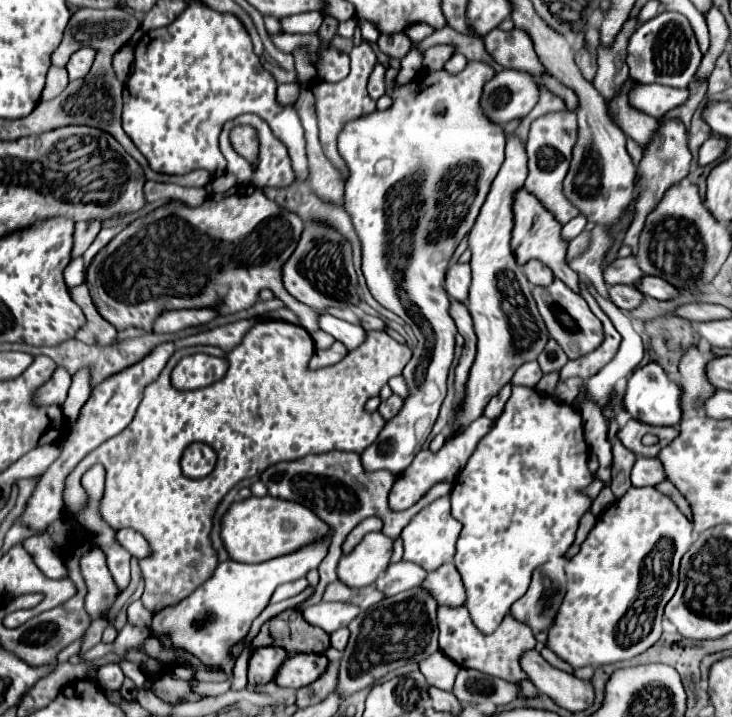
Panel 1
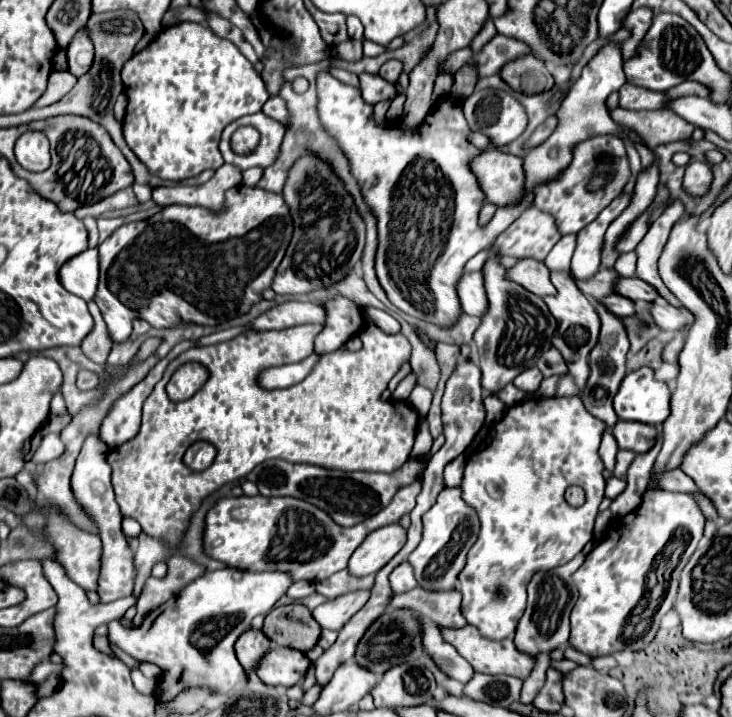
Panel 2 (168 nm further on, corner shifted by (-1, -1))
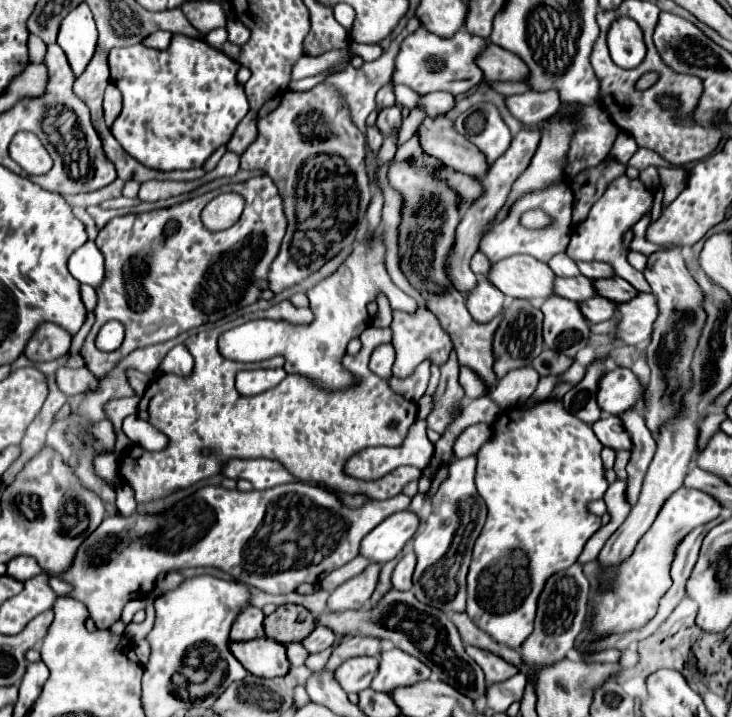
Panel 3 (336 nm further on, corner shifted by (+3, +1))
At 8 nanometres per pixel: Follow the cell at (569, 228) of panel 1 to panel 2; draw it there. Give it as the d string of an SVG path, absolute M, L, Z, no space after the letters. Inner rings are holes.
M574 234L562 236L560 242L550 250L548 258L544 260L546 266L548 266L550 270L570 272L570 258L572 258L574 248L576 248L576 236L574 236Z

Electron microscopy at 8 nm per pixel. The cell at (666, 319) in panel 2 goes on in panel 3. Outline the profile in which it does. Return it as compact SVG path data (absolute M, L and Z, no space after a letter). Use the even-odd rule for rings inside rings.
M640 292L630 302L618 304L618 340L624 344L640 344L648 340L654 330L654 322L658 320L658 302L652 294Z

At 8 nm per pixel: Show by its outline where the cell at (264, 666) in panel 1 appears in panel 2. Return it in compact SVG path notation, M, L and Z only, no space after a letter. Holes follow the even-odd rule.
M248 628L238 640L236 640L236 656L240 660L240 664L250 672L256 668L258 660L266 654L266 650L270 648L270 640L262 630L256 628Z

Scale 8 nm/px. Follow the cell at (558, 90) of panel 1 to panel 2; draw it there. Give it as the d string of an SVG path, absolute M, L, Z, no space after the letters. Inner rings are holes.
M534 54L510 60L500 68L500 78L514 90L522 94L540 94L554 86L554 78L546 64Z

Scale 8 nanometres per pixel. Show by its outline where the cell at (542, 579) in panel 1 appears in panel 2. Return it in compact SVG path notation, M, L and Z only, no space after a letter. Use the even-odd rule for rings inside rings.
M584 554L572 558L568 564L548 570L548 572L538 572L530 584L528 584L528 606L524 616L520 618L514 642L516 648L532 658L536 658L540 652L550 654L552 650L566 646L570 638L570 612L576 604L578 598L578 588L574 584L572 574L584 564Z

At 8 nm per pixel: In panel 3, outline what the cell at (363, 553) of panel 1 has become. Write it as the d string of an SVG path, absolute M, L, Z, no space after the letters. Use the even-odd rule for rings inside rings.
M404 510L388 516L382 524L378 524L370 534L364 536L360 544L360 556L370 562L384 564L404 548L404 544L418 532L418 516Z

